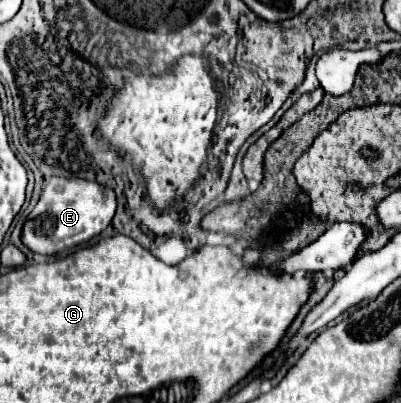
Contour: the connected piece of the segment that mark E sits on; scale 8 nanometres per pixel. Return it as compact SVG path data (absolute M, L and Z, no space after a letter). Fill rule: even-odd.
M52 177L36 207L28 215L24 229L22 229L22 243L42 255L56 255L66 249L78 247L92 237L100 235L112 221L116 211L116 195L112 189L86 179L64 179L64 177Z

